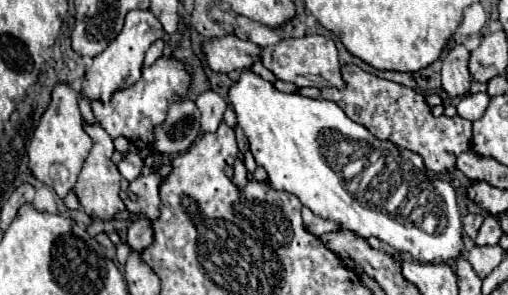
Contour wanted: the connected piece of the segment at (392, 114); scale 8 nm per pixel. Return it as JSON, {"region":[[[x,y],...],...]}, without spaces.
{"region":[[[343,65],[341,73],[343,73],[343,79],[345,79],[347,87],[343,91],[331,89],[331,87],[321,89],[321,97],[329,99],[329,101],[335,101],[347,113],[347,117],[351,117],[355,123],[365,125],[375,137],[387,139],[387,141],[395,143],[401,149],[409,149],[413,153],[419,153],[423,157],[423,163],[425,163],[427,169],[431,169],[435,173],[449,173],[449,171],[455,169],[455,157],[459,157],[459,153],[471,149],[471,121],[467,121],[459,115],[455,115],[455,117],[445,117],[445,115],[433,117],[431,107],[425,103],[425,97],[421,93],[413,91],[411,87],[381,79],[377,75],[371,75],[363,69],[359,69],[357,65],[351,65],[351,67]]]}

